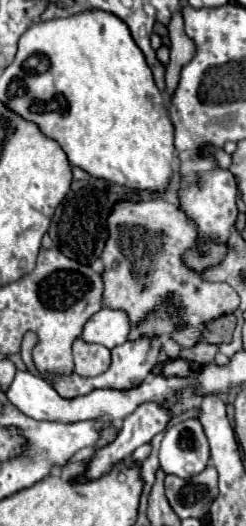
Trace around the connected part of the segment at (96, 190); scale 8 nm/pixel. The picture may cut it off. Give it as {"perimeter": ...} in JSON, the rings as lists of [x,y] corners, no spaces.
{"perimeter":[[[93,179],[89,187],[69,193],[65,201],[57,207],[53,215],[53,223],[49,227],[49,237],[53,239],[53,243],[65,257],[77,261],[79,265],[93,265],[101,257],[103,245],[109,239],[107,217],[113,211],[113,207],[123,199],[141,201],[141,193],[125,189],[123,185],[103,181],[103,179]]]}

